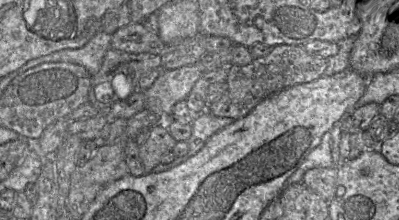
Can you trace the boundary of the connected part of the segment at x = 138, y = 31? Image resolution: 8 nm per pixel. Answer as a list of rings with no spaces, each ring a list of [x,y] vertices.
[[[141,23],[123,26],[111,36],[111,48],[127,53],[161,55],[166,47],[158,33],[149,31]]]

